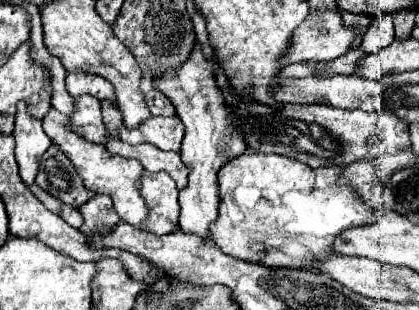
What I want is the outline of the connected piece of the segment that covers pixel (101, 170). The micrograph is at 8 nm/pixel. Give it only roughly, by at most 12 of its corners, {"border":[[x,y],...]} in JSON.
{"border":[[51,108],[43,128],[77,168],[85,188],[105,194],[123,222],[147,218],[133,158],[111,156],[67,128]]}

